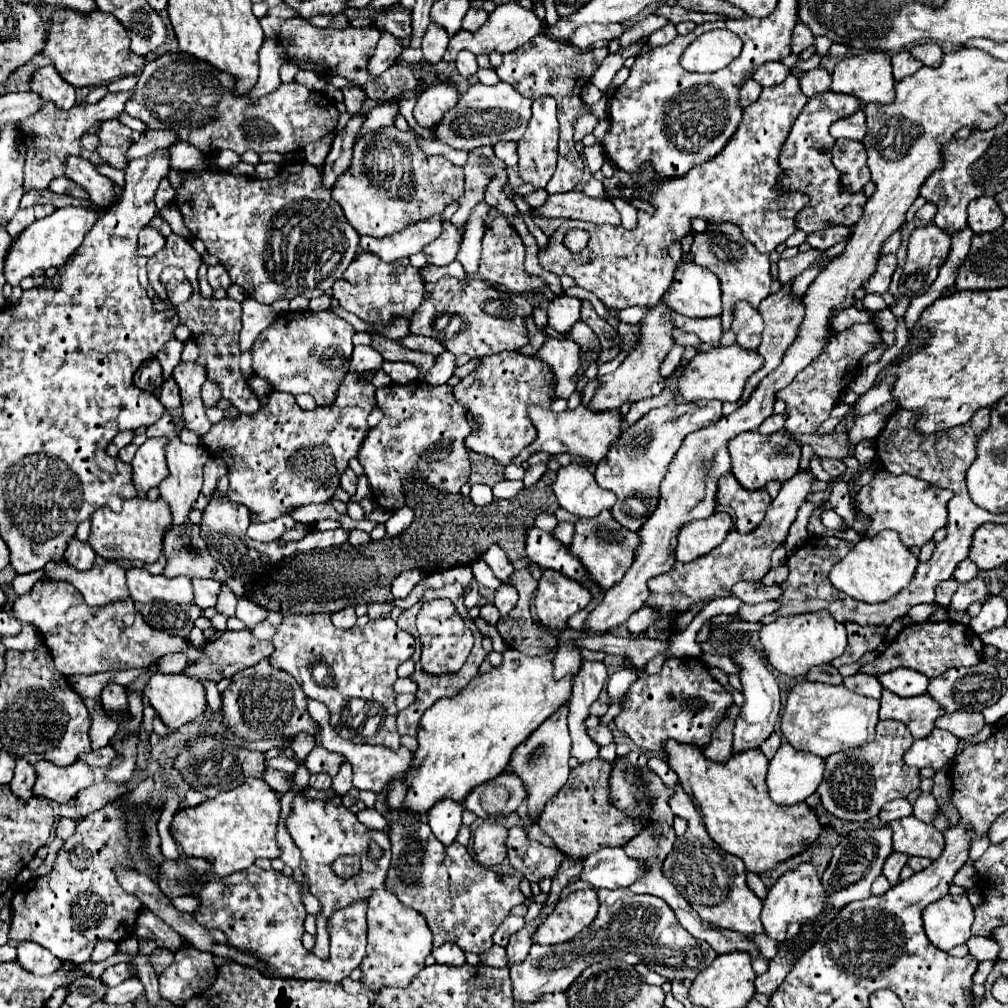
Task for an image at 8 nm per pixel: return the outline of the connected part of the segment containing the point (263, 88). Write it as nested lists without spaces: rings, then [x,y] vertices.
[[[269,38],[263,42],[261,50],[259,50],[259,80],[253,86],[253,90],[249,92],[249,96],[253,100],[259,100],[261,96],[269,94],[271,90],[275,90],[281,80],[279,80],[279,68],[281,64],[287,60],[287,54],[283,52],[283,46],[279,44],[277,38]]]

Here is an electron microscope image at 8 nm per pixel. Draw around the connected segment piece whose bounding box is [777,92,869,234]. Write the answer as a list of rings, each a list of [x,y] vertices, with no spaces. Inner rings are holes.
[[[823,92],[809,98],[801,114],[797,116],[789,138],[785,140],[779,154],[779,188],[783,192],[803,192],[809,196],[809,204],[795,216],[795,226],[807,234],[819,232],[831,226],[853,226],[863,214],[863,204],[869,200],[863,192],[851,194],[843,192],[839,170],[831,162],[831,150],[835,138],[829,134],[829,126],[839,120],[855,114],[859,110],[859,100],[851,96],[839,96],[835,92]]]

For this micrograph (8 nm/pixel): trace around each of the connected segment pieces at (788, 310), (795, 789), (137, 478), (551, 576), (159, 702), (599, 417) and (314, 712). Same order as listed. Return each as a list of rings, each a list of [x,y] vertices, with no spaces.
[[[785,288],[785,290],[779,290],[779,292],[773,294],[773,296],[767,296],[767,298],[761,302],[761,306],[759,306],[759,314],[763,316],[765,328],[763,328],[763,336],[761,336],[761,344],[759,344],[757,352],[763,356],[765,366],[749,378],[749,382],[747,382],[747,386],[745,386],[745,392],[743,392],[743,398],[741,398],[741,404],[747,402],[747,398],[751,396],[751,390],[753,390],[767,374],[771,374],[771,372],[781,364],[781,358],[783,358],[787,346],[797,338],[799,326],[801,326],[801,322],[803,322],[803,300],[801,300],[801,298],[795,298],[795,296],[791,294],[791,288]]]
[[[783,744],[769,762],[767,786],[775,804],[797,804],[811,796],[823,780],[825,762],[809,752]]]
[[[149,438],[143,446],[139,446],[135,454],[133,466],[133,484],[137,492],[147,492],[153,486],[159,486],[167,476],[167,460],[165,460],[165,440],[163,438]]]
[[[543,570],[539,588],[535,592],[535,610],[543,628],[561,632],[567,620],[591,602],[591,592],[561,572]]]
[[[155,672],[147,680],[143,696],[149,700],[169,730],[177,730],[183,724],[195,720],[207,706],[203,684],[199,680],[191,680],[185,674]]]
[[[533,404],[531,408],[527,408],[527,414],[529,414],[533,426],[537,428],[537,440],[524,448],[513,460],[518,466],[521,466],[521,463],[528,460],[535,452],[547,452],[547,454],[569,452],[573,456],[585,456],[593,464],[597,464],[607,454],[609,446],[621,434],[622,421],[619,420],[619,410],[615,410],[615,412],[591,412],[585,406],[579,406],[575,410],[567,410],[567,412],[557,414],[557,412],[551,412],[547,408],[539,408],[537,404]]]
[[[307,698],[307,710],[311,714],[311,718],[315,720],[315,724],[319,724],[319,732],[317,732],[317,746],[323,746],[329,752],[341,752],[353,766],[353,786],[359,790],[373,790],[373,792],[383,792],[387,782],[391,782],[391,778],[399,776],[399,772],[403,772],[405,768],[409,768],[409,762],[413,760],[413,754],[407,748],[399,748],[399,750],[391,750],[385,746],[371,746],[371,744],[351,744],[349,740],[343,740],[329,724],[329,710],[323,702],[311,700]]]

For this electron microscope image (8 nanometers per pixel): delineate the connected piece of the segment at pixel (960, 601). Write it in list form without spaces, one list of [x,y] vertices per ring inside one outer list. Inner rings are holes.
[[[973,578],[967,584],[959,584],[957,592],[953,594],[953,598],[949,602],[949,608],[953,608],[953,610],[965,610],[965,608],[969,608],[975,602],[985,604],[987,598],[989,598],[989,590],[987,590],[985,580],[983,578]]]

